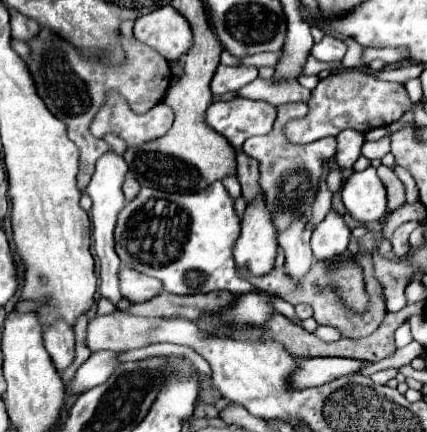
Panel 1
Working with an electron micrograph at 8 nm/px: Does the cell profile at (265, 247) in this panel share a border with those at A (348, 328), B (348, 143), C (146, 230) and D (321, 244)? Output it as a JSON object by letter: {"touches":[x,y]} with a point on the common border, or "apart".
{"A":{"touches":[262,276]},"B":"apart","C":{"touches":[233,247]},"D":"apart"}

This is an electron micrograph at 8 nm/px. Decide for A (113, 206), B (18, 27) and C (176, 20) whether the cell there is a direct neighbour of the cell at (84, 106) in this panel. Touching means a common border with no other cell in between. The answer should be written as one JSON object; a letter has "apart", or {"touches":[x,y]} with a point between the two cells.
{"A":{"touches":[95,168]},"B":{"touches":[35,36]},"C":{"touches":[152,48]}}

